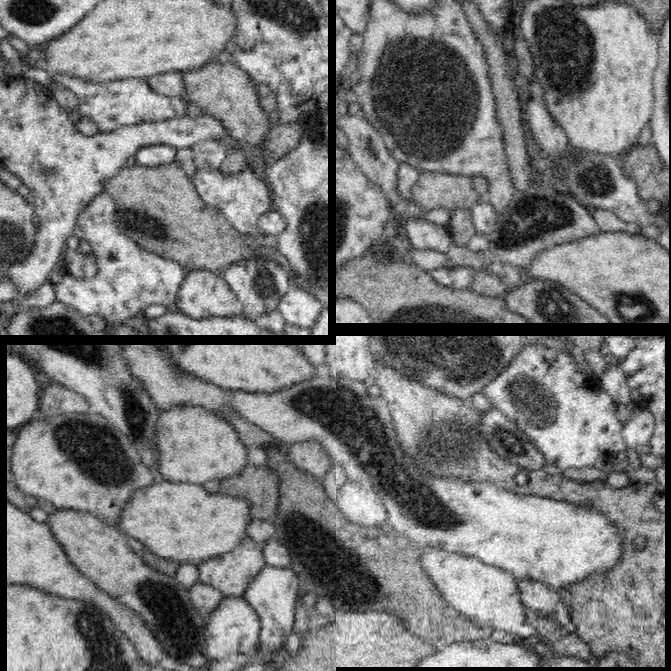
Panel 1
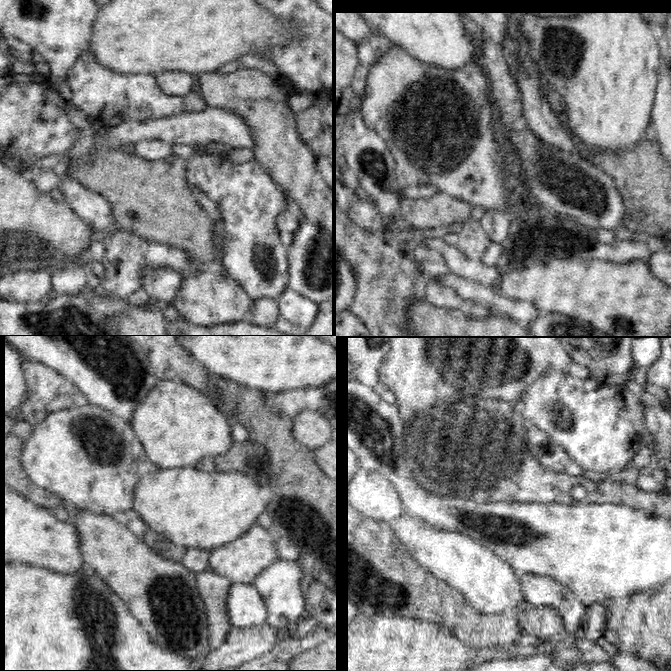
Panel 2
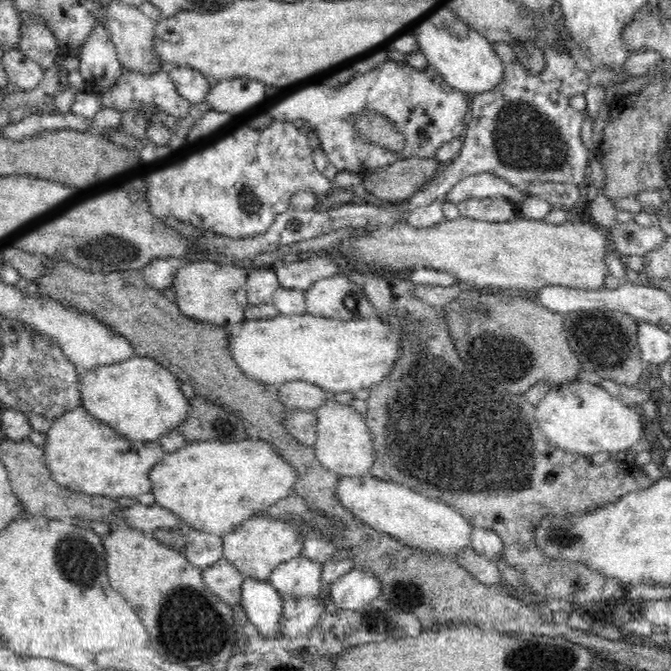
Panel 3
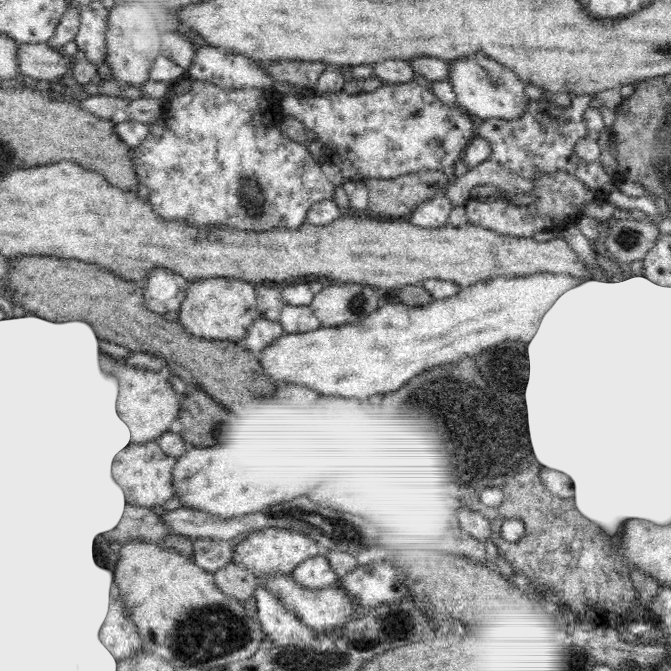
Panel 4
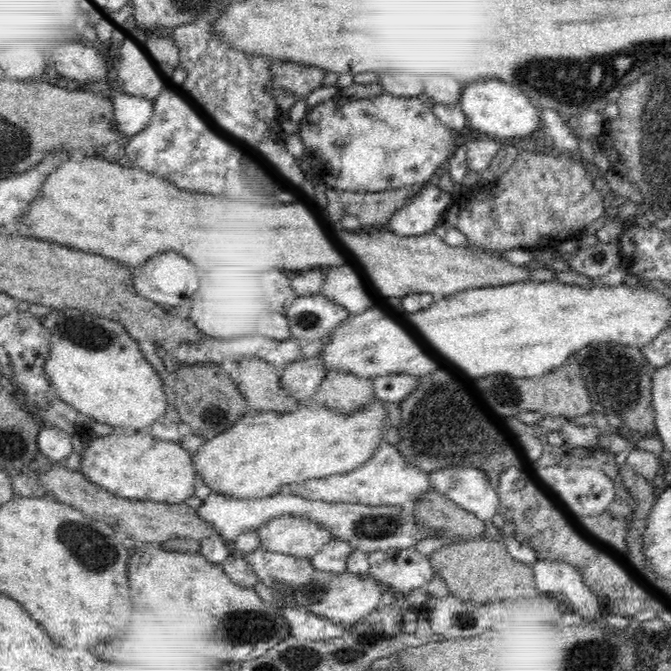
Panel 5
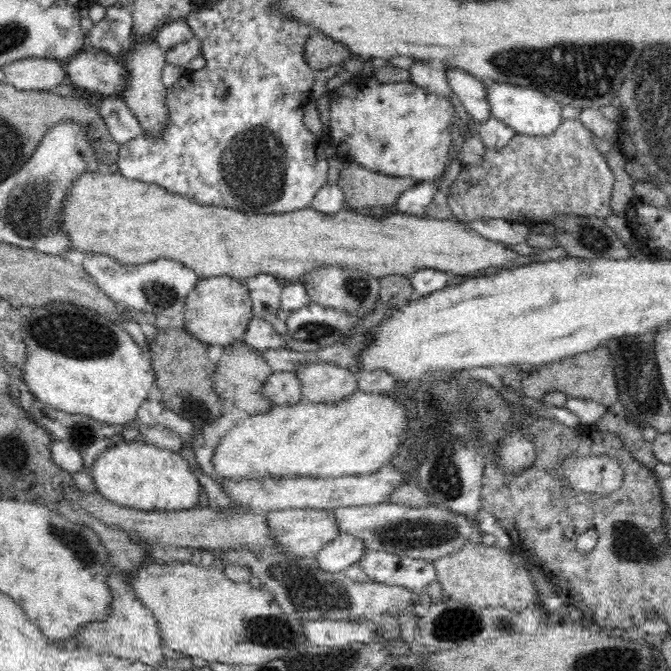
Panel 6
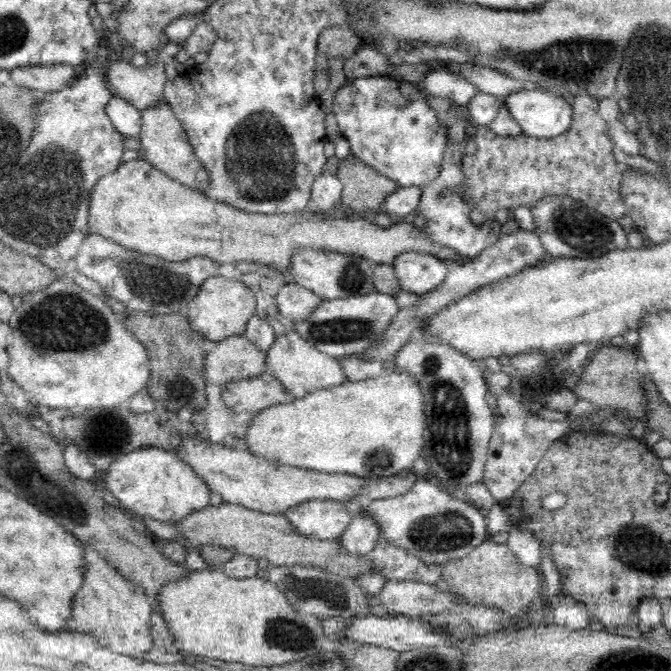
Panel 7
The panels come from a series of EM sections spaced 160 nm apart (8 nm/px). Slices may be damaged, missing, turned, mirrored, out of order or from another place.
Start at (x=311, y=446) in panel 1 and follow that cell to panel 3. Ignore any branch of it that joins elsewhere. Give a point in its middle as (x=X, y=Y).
(x=297, y=394)

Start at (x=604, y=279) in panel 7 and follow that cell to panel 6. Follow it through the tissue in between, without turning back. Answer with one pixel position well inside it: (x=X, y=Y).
(x=531, y=316)

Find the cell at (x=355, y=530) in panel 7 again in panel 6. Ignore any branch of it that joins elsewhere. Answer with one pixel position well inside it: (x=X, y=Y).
(x=346, y=550)

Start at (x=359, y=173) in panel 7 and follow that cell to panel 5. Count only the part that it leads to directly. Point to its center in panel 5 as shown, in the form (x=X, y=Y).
(x=372, y=209)

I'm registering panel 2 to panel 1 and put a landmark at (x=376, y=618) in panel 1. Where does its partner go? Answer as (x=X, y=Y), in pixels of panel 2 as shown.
(x=395, y=625)

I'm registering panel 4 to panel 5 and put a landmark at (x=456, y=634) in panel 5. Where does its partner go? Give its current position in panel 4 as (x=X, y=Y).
(x=449, y=641)

